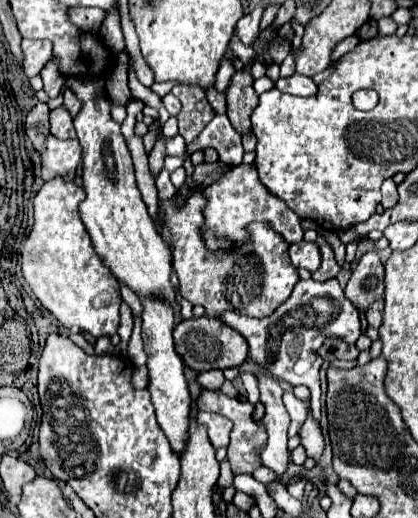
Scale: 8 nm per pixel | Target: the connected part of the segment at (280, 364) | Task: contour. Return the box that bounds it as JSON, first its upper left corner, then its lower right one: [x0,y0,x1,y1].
[219,280,361,422]

